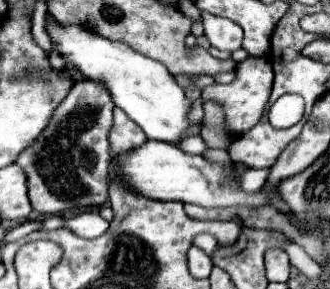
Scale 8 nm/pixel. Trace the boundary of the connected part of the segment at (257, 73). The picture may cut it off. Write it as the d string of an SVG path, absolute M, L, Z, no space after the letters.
M254 56L240 62L236 68L236 74L238 74L238 78L232 84L212 84L212 86L204 88L202 100L218 100L226 112L228 132L234 132L236 136L240 136L242 132L250 130L258 122L258 118L262 116L262 110L268 102L266 98L272 92L274 74L272 74L272 66L270 66L268 58L254 58Z

